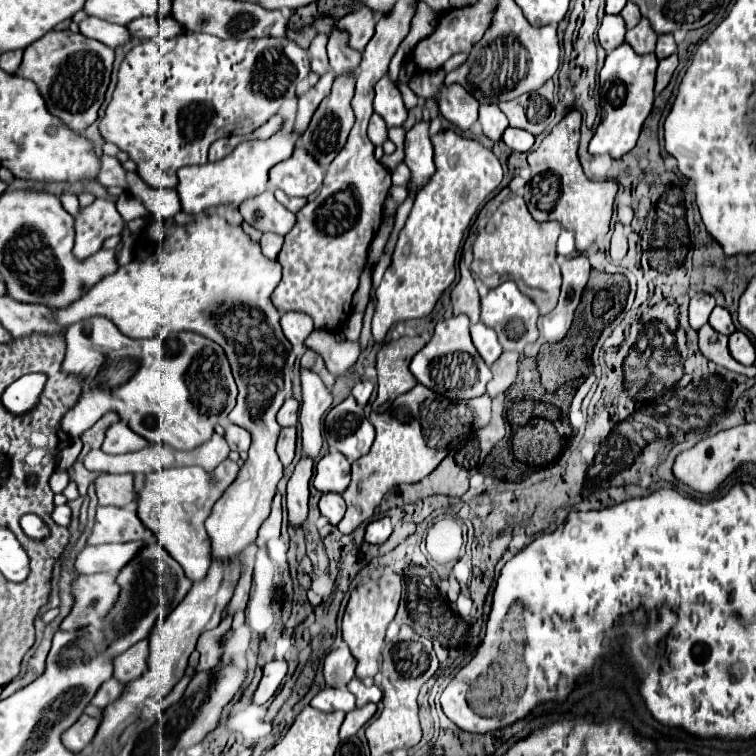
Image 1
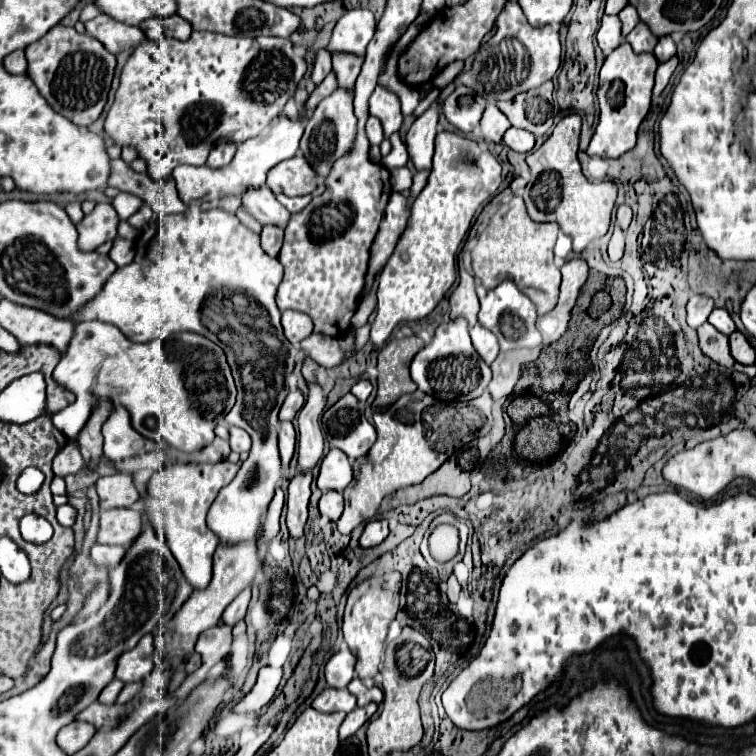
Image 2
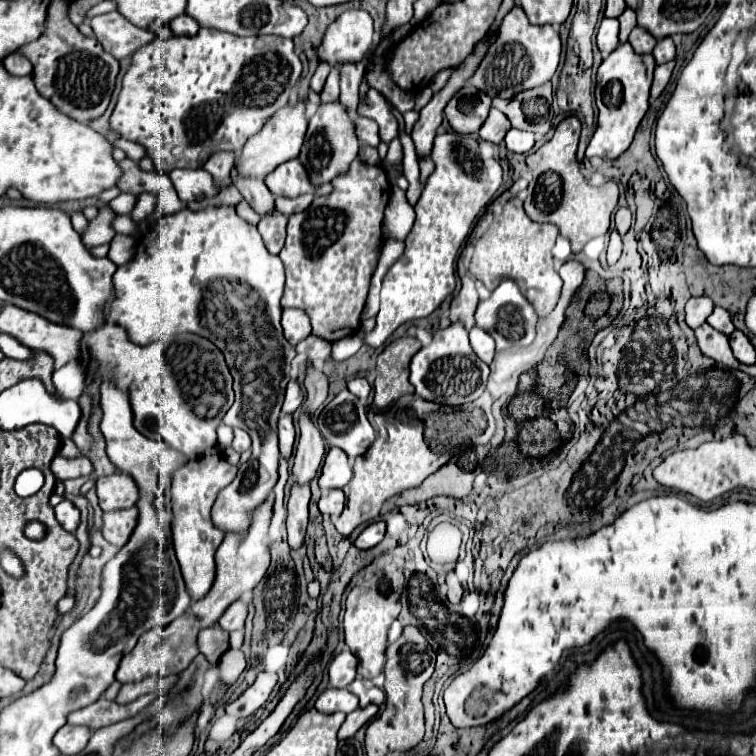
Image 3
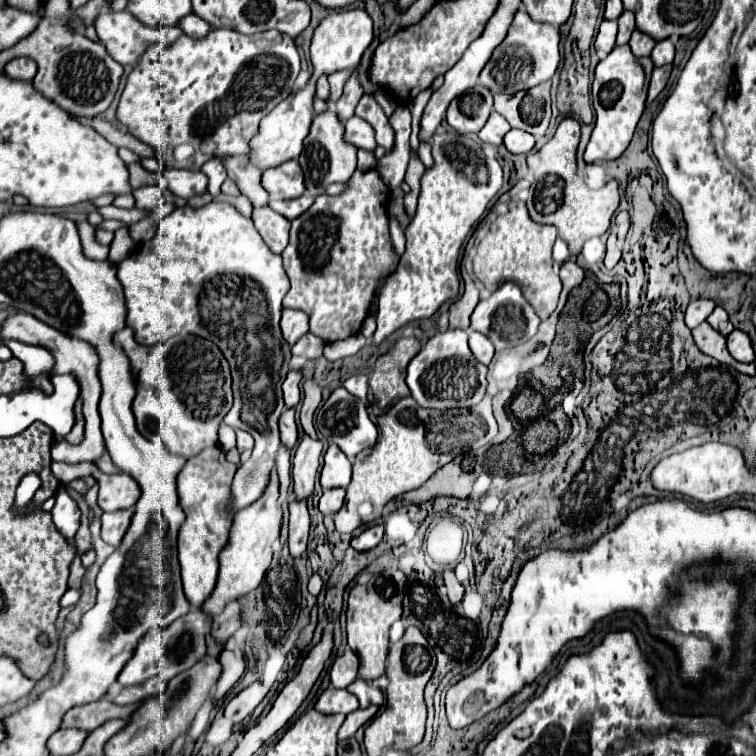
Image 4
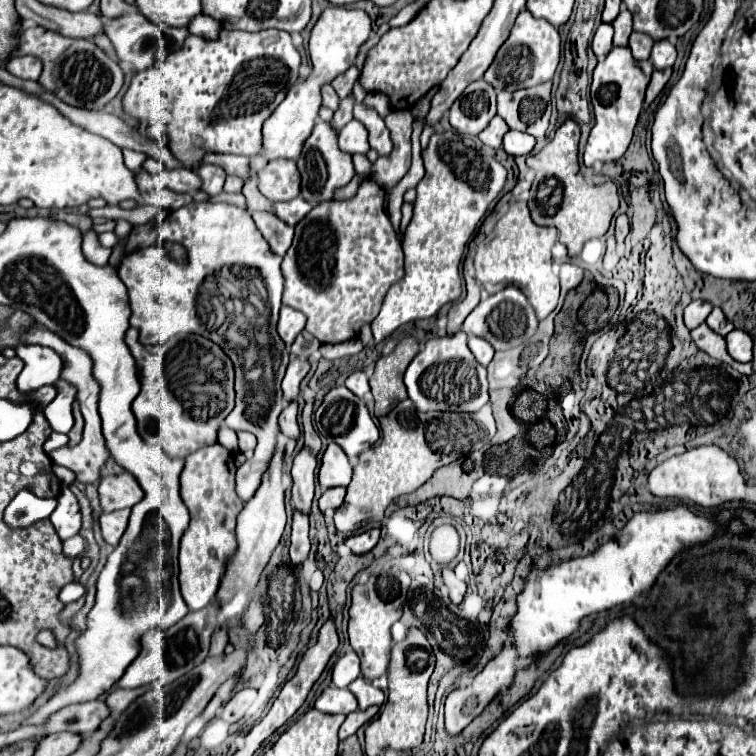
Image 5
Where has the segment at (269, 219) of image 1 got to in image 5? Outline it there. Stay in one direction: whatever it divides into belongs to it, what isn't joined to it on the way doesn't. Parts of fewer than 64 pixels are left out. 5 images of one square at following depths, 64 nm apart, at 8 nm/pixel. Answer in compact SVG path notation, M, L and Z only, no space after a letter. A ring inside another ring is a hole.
M206 154L200 164L220 164L226 174L236 174L240 178L248 178L248 160L246 156L234 156L234 154Z

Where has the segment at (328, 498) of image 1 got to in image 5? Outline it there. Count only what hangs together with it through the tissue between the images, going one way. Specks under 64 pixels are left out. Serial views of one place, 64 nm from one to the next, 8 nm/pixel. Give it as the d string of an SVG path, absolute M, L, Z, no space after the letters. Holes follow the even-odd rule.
M342 486L326 490L326 492L320 496L320 510L324 512L324 510L328 510L328 508L332 508L332 510L340 508L340 504L344 502L344 494L346 494L346 490L344 490Z

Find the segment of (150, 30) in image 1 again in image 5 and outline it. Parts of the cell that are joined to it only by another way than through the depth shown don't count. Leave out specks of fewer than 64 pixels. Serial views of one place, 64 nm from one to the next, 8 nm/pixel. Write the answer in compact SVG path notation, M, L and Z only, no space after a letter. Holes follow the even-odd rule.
M196 16L190 26L188 26L190 34L196 34L196 36L202 36L202 38L214 38L222 32L222 26L216 24L216 20L212 20L210 16Z

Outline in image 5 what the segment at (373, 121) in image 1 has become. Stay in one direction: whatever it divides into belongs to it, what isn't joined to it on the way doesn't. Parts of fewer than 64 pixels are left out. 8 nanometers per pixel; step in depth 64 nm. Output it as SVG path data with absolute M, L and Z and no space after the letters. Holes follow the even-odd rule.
M352 120L348 122L340 136L338 136L338 146L342 152L348 152L348 154L366 154L370 150L368 146L368 132L366 128L358 122L358 120Z

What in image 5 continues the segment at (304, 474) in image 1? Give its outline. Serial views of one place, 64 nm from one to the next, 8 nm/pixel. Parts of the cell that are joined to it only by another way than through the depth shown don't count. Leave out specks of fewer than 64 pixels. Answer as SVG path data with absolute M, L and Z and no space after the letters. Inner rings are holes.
M294 512L290 536L290 560L292 564L302 564L310 554L308 538L308 516Z

